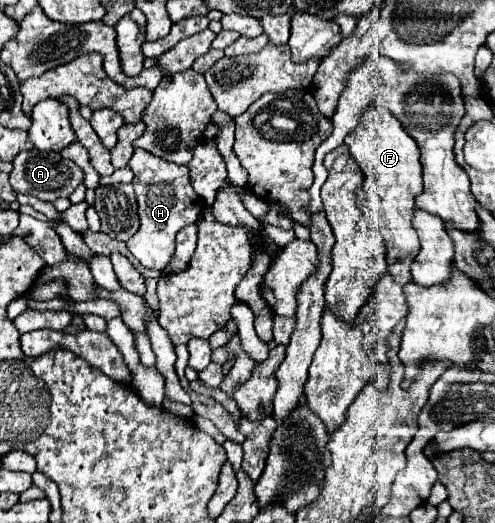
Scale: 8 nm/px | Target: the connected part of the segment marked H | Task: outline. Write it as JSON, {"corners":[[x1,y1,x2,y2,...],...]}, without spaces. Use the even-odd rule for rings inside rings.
{"corners":[[136,149,128,167,134,171,132,183,138,197,140,229,130,237,130,241,126,241,126,245,130,253,140,261,140,265,162,271,174,255,176,233,182,227,196,223,200,213,204,211,204,205,190,183,190,171,186,165,168,163,164,159,150,155,148,151]]}

